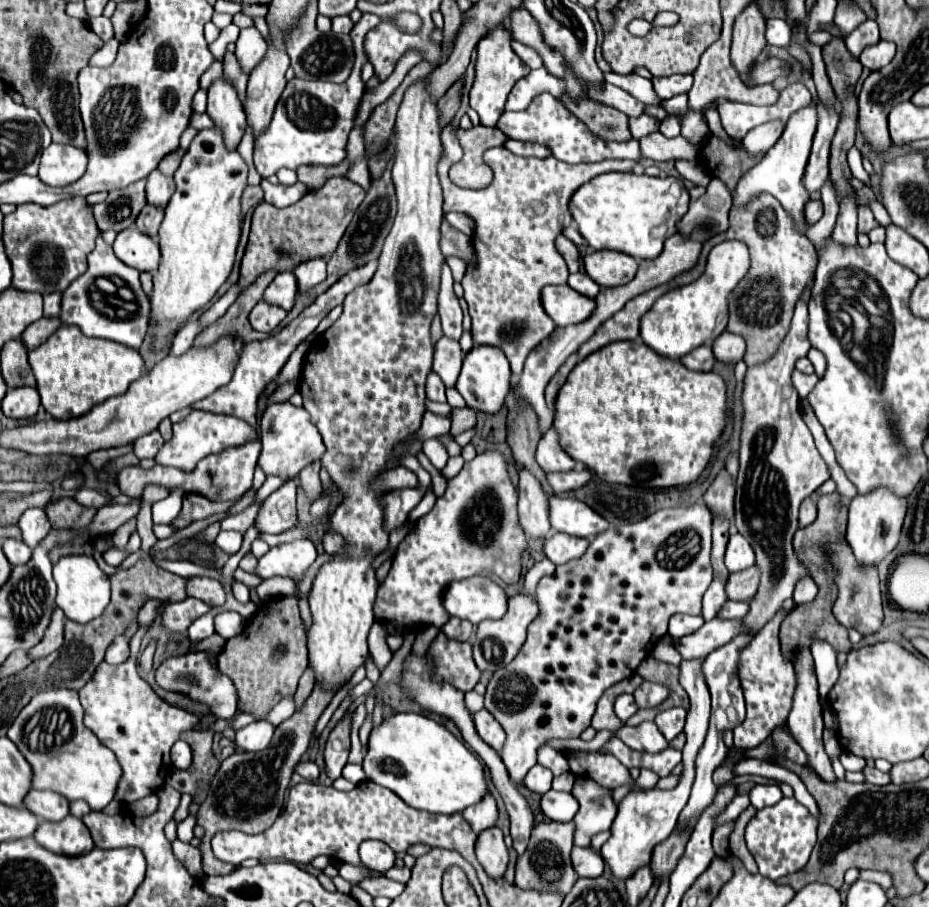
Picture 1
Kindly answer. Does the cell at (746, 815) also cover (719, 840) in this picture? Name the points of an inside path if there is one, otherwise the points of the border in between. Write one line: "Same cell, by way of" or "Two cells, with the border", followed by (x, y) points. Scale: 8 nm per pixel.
Two cells, with the border (730, 853), (728, 851), (728, 839), (730, 833), (733, 831), (734, 822)

